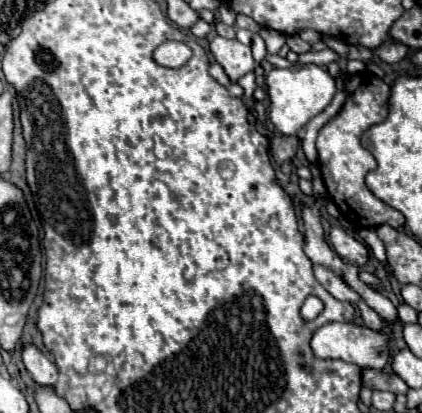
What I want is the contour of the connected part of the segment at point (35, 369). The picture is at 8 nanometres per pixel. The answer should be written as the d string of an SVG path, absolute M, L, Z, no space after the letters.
M35 346L23 348L23 362L25 362L25 368L31 374L35 386L49 386L49 388L57 386L57 380L59 380L57 366Z

